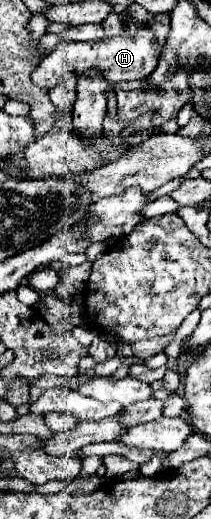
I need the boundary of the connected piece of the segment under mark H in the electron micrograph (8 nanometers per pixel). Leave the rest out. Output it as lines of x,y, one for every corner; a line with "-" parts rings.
134,23
132,29
134,29
134,35
126,33
126,35
102,39
96,43
60,43
60,45
56,45
54,51
46,59
42,59
42,63
36,67
36,71
32,73
32,81
40,87
52,89
58,85
58,77
62,77
64,73
70,73
70,71
74,71
76,75
80,75
80,73
102,75
112,85
148,77
160,61
162,47
152,33
152,25
136,25

